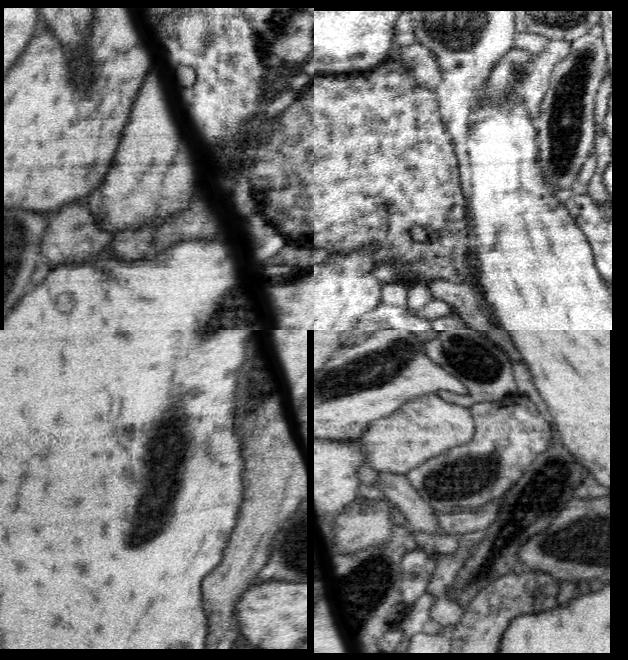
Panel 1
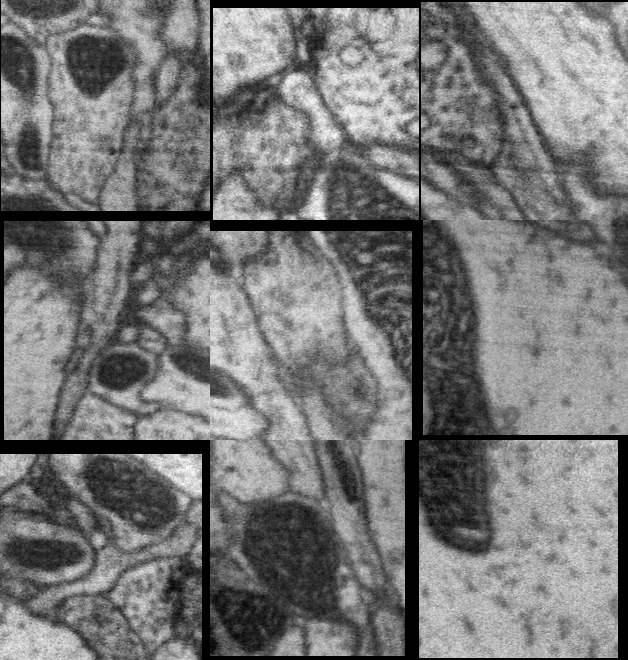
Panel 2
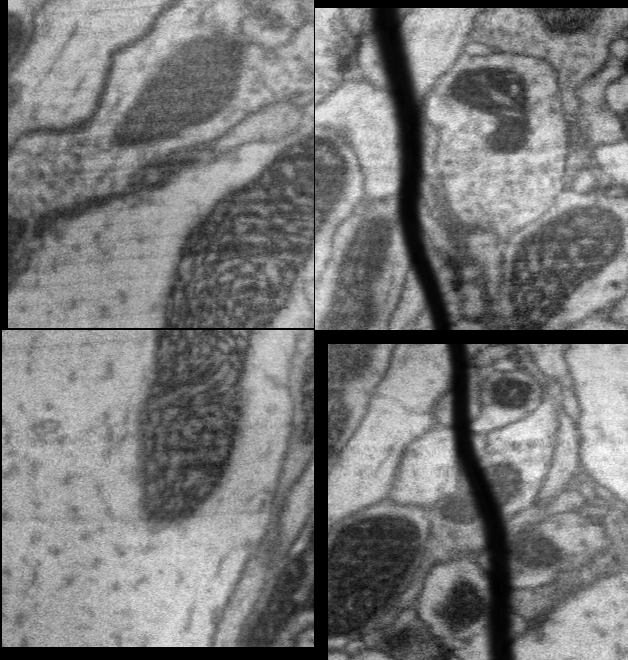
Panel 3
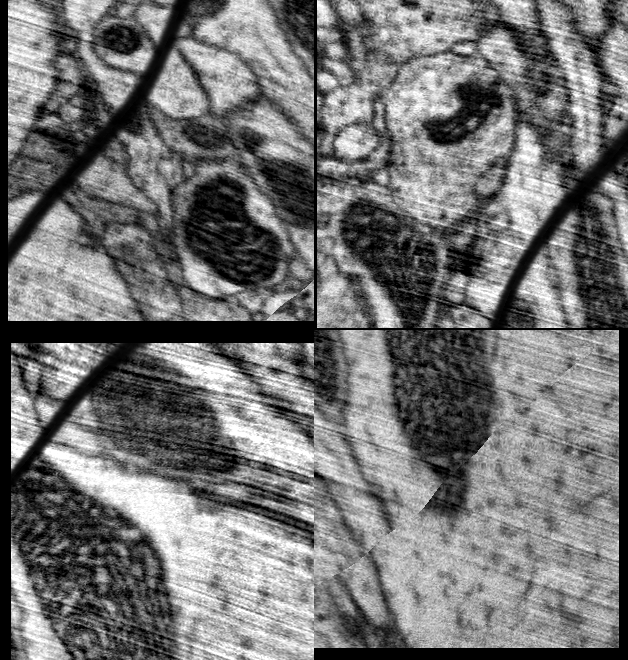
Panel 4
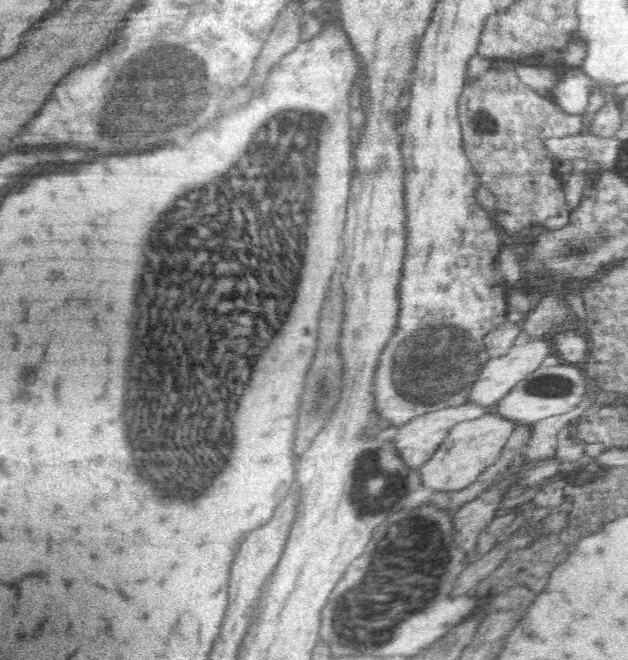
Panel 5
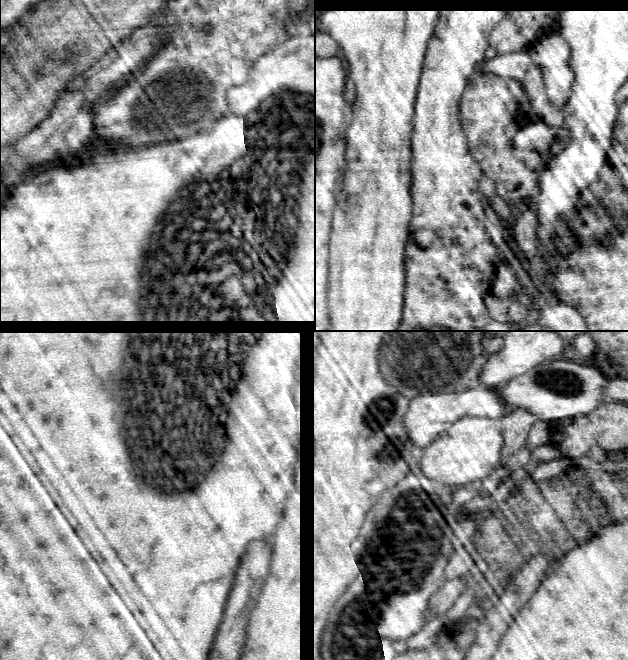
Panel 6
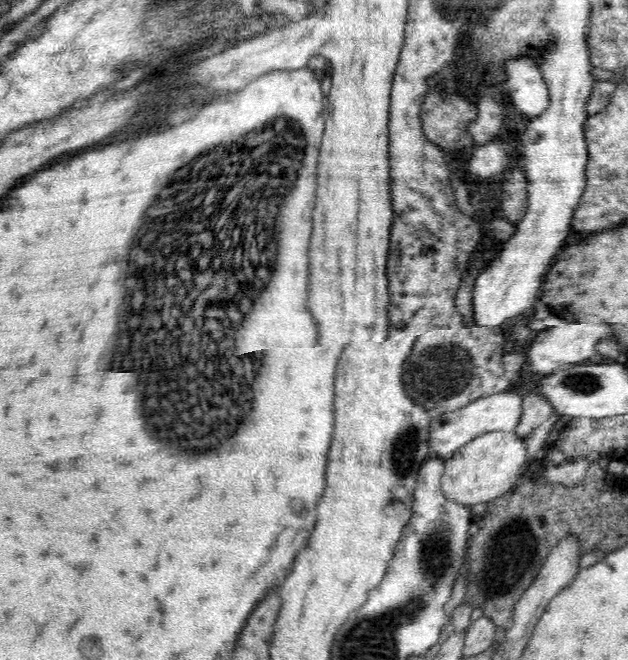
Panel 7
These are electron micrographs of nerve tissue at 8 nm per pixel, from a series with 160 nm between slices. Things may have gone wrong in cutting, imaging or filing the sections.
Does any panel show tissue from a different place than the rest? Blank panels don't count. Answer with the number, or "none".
none

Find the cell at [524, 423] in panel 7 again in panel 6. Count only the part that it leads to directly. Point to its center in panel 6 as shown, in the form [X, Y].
[516, 427]

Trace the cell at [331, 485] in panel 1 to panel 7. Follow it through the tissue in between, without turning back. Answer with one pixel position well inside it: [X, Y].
[448, 432]

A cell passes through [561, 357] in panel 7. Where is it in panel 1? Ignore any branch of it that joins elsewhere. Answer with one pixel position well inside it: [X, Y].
[366, 381]

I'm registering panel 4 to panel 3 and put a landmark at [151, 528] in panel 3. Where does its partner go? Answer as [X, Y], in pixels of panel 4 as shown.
[461, 538]

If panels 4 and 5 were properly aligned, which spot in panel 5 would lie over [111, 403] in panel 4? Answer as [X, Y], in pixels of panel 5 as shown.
[193, 79]

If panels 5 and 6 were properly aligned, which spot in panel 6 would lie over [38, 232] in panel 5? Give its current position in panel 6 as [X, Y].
[41, 254]

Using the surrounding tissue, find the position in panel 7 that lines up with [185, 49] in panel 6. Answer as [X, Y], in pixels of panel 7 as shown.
[182, 48]

